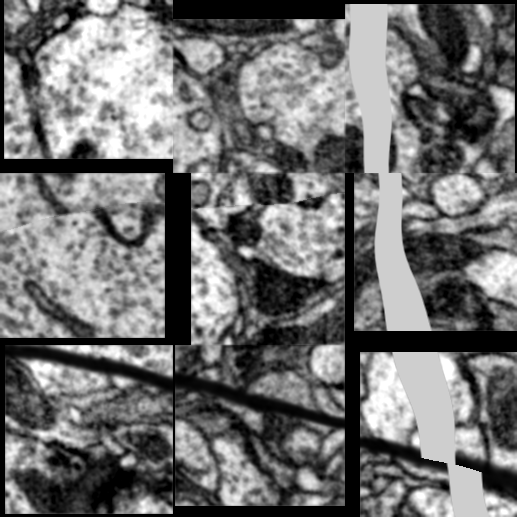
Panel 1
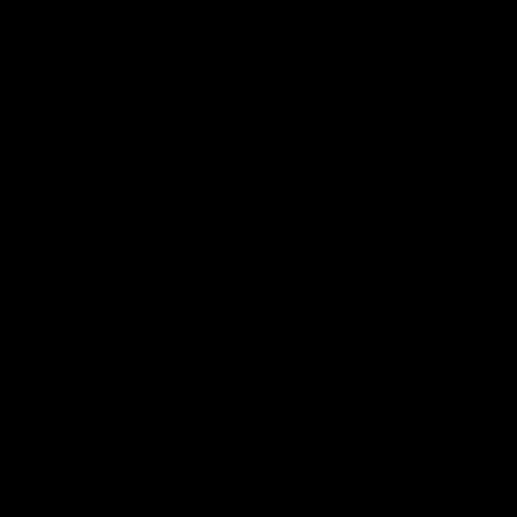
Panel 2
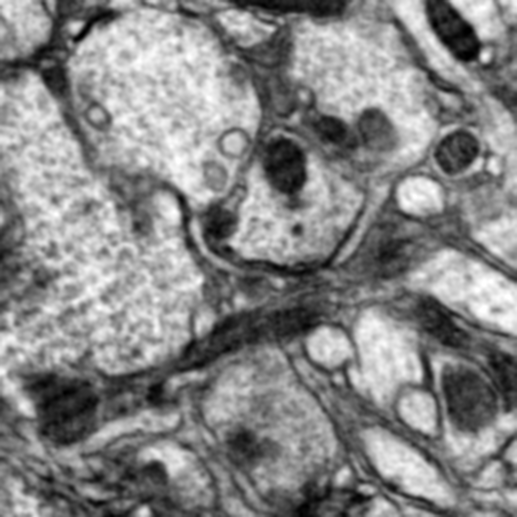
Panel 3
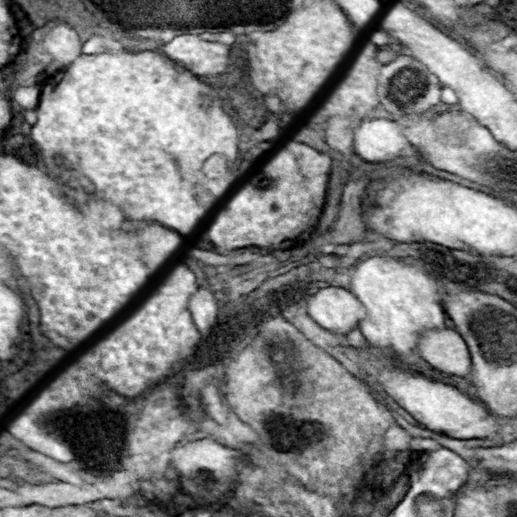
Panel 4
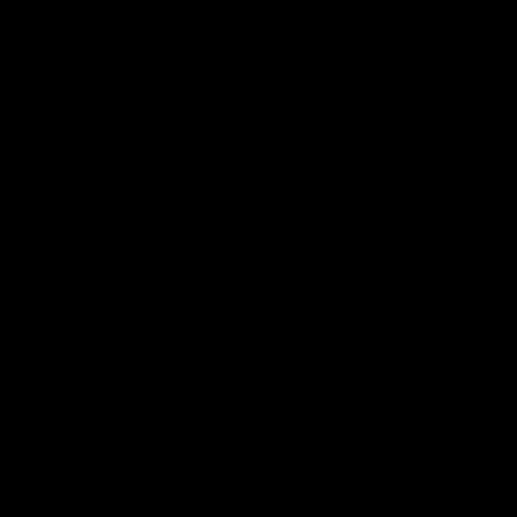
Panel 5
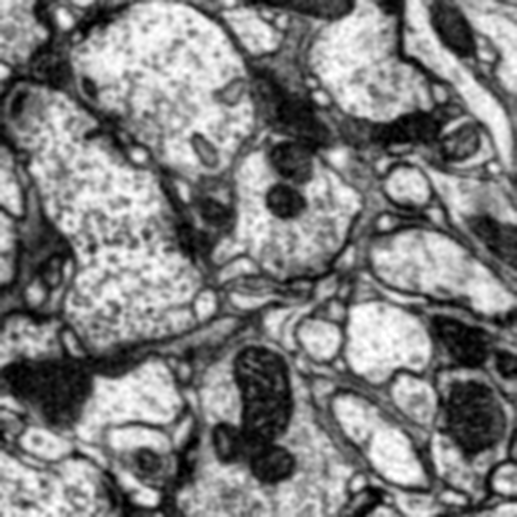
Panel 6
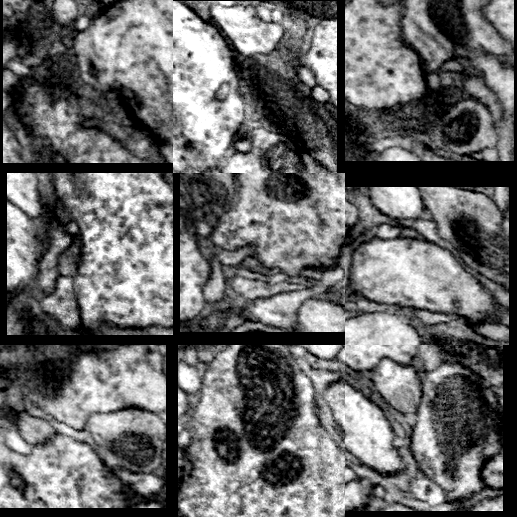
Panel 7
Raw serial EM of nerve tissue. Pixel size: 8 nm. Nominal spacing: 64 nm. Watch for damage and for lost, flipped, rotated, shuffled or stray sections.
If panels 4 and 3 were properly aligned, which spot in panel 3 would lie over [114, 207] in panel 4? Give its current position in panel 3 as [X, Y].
[123, 150]

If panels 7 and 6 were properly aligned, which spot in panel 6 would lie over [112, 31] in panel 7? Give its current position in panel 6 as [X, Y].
[109, 41]

